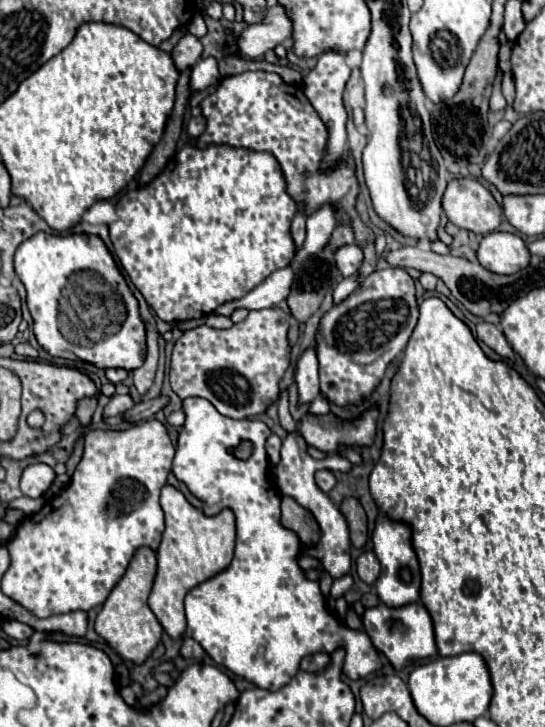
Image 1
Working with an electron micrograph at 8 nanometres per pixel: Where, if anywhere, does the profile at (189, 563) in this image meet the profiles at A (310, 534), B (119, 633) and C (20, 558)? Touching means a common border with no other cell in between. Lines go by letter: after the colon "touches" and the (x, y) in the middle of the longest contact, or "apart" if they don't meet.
A: apart
B: touches (149, 594)
C: touches (163, 517)

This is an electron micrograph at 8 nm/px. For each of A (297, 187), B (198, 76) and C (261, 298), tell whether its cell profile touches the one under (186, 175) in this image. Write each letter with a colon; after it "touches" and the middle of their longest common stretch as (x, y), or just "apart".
A: touches (259, 151)
B: apart
C: touches (251, 290)

